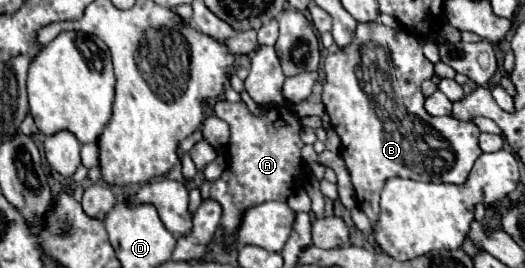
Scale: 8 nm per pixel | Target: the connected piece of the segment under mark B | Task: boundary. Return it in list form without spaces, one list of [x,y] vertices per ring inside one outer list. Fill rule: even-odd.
[[[358,24],[354,42],[342,48],[334,56],[324,60],[326,84],[322,92],[322,102],[326,114],[330,116],[332,128],[342,140],[346,150],[340,150],[346,168],[352,176],[352,186],[358,196],[360,210],[372,220],[380,214],[380,192],[388,178],[412,178],[420,182],[450,182],[464,184],[476,158],[482,154],[478,146],[480,130],[474,122],[460,122],[454,118],[432,118],[424,110],[424,96],[420,84],[434,76],[434,64],[422,54],[422,44],[416,36],[404,30],[392,30],[384,24]]]

